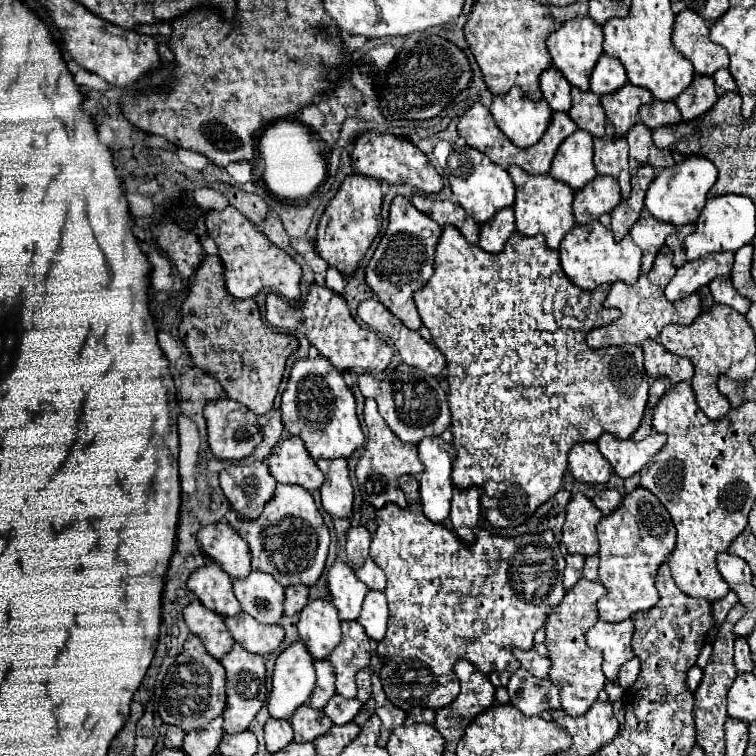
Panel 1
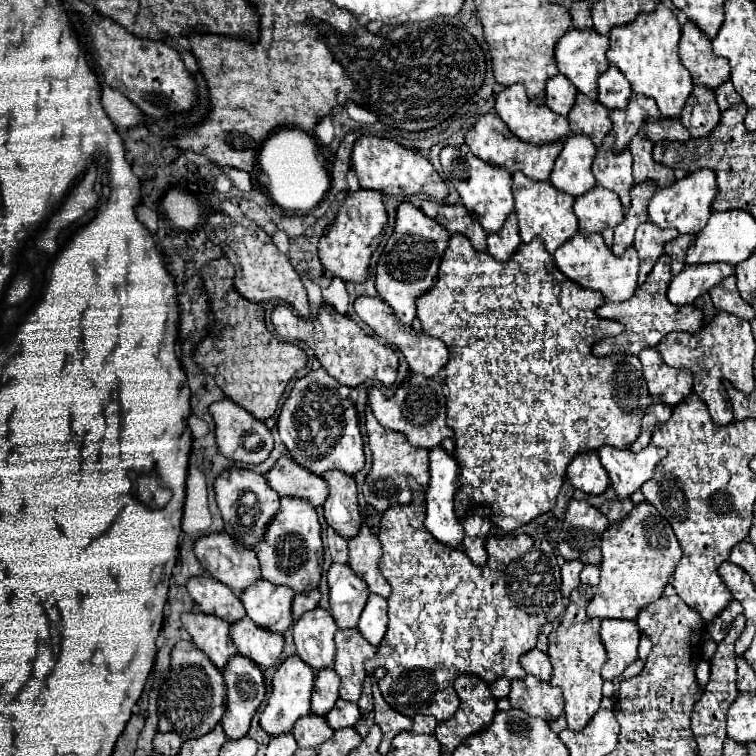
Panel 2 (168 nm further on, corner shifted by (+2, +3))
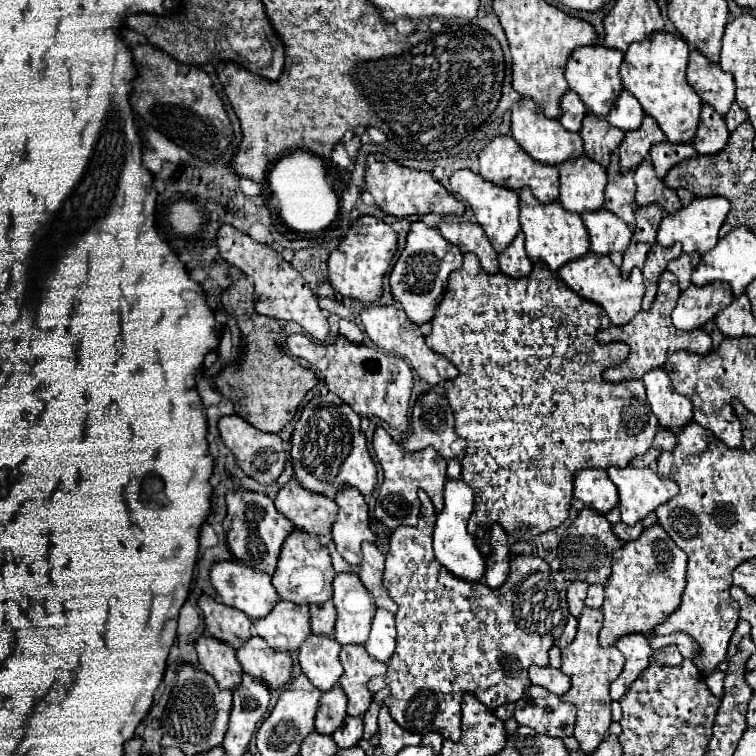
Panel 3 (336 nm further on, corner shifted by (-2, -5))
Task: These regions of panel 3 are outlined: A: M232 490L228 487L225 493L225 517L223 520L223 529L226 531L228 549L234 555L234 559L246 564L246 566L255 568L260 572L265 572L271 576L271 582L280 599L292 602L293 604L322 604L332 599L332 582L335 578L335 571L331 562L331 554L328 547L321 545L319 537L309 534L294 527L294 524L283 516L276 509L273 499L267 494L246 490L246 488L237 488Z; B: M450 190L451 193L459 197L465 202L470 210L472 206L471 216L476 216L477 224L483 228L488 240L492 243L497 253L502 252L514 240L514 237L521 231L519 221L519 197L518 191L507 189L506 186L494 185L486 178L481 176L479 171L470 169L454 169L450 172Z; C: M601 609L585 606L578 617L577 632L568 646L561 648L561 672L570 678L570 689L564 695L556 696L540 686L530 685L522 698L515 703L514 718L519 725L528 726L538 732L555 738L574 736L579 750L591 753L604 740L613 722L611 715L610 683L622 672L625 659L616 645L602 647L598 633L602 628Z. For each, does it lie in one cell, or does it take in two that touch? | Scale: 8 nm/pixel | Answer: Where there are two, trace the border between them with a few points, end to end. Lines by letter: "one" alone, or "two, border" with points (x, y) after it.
A: two, border (294, 527), (280, 546), (276, 568), (272, 576)
B: one
C: two, border (561, 697), (563, 701), (570, 703), (576, 710), (572, 730), (573, 735)

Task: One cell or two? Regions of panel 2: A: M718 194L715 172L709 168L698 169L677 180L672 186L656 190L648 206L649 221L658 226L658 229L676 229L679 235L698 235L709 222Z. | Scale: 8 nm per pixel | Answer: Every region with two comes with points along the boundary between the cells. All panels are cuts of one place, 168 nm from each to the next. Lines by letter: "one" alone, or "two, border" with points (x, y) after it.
A: one

